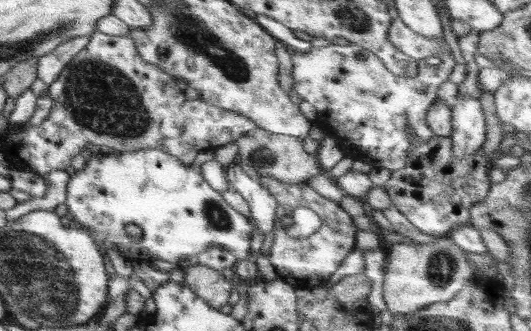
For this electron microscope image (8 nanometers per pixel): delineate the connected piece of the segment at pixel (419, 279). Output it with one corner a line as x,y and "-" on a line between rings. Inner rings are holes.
435,237
429,244
401,244
394,242
386,247
382,295
386,308
395,315
429,307
430,304
451,300
473,277
468,255
448,237

